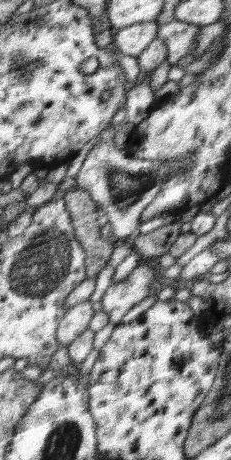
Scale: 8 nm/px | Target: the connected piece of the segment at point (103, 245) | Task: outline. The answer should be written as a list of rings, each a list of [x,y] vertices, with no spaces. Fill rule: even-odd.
[[[77,186],[63,196],[74,216],[80,242],[87,250],[87,275],[89,278],[96,278],[98,274],[104,274],[104,268],[114,256],[119,243],[112,238],[102,237],[102,227],[97,223],[99,204],[88,189]]]

